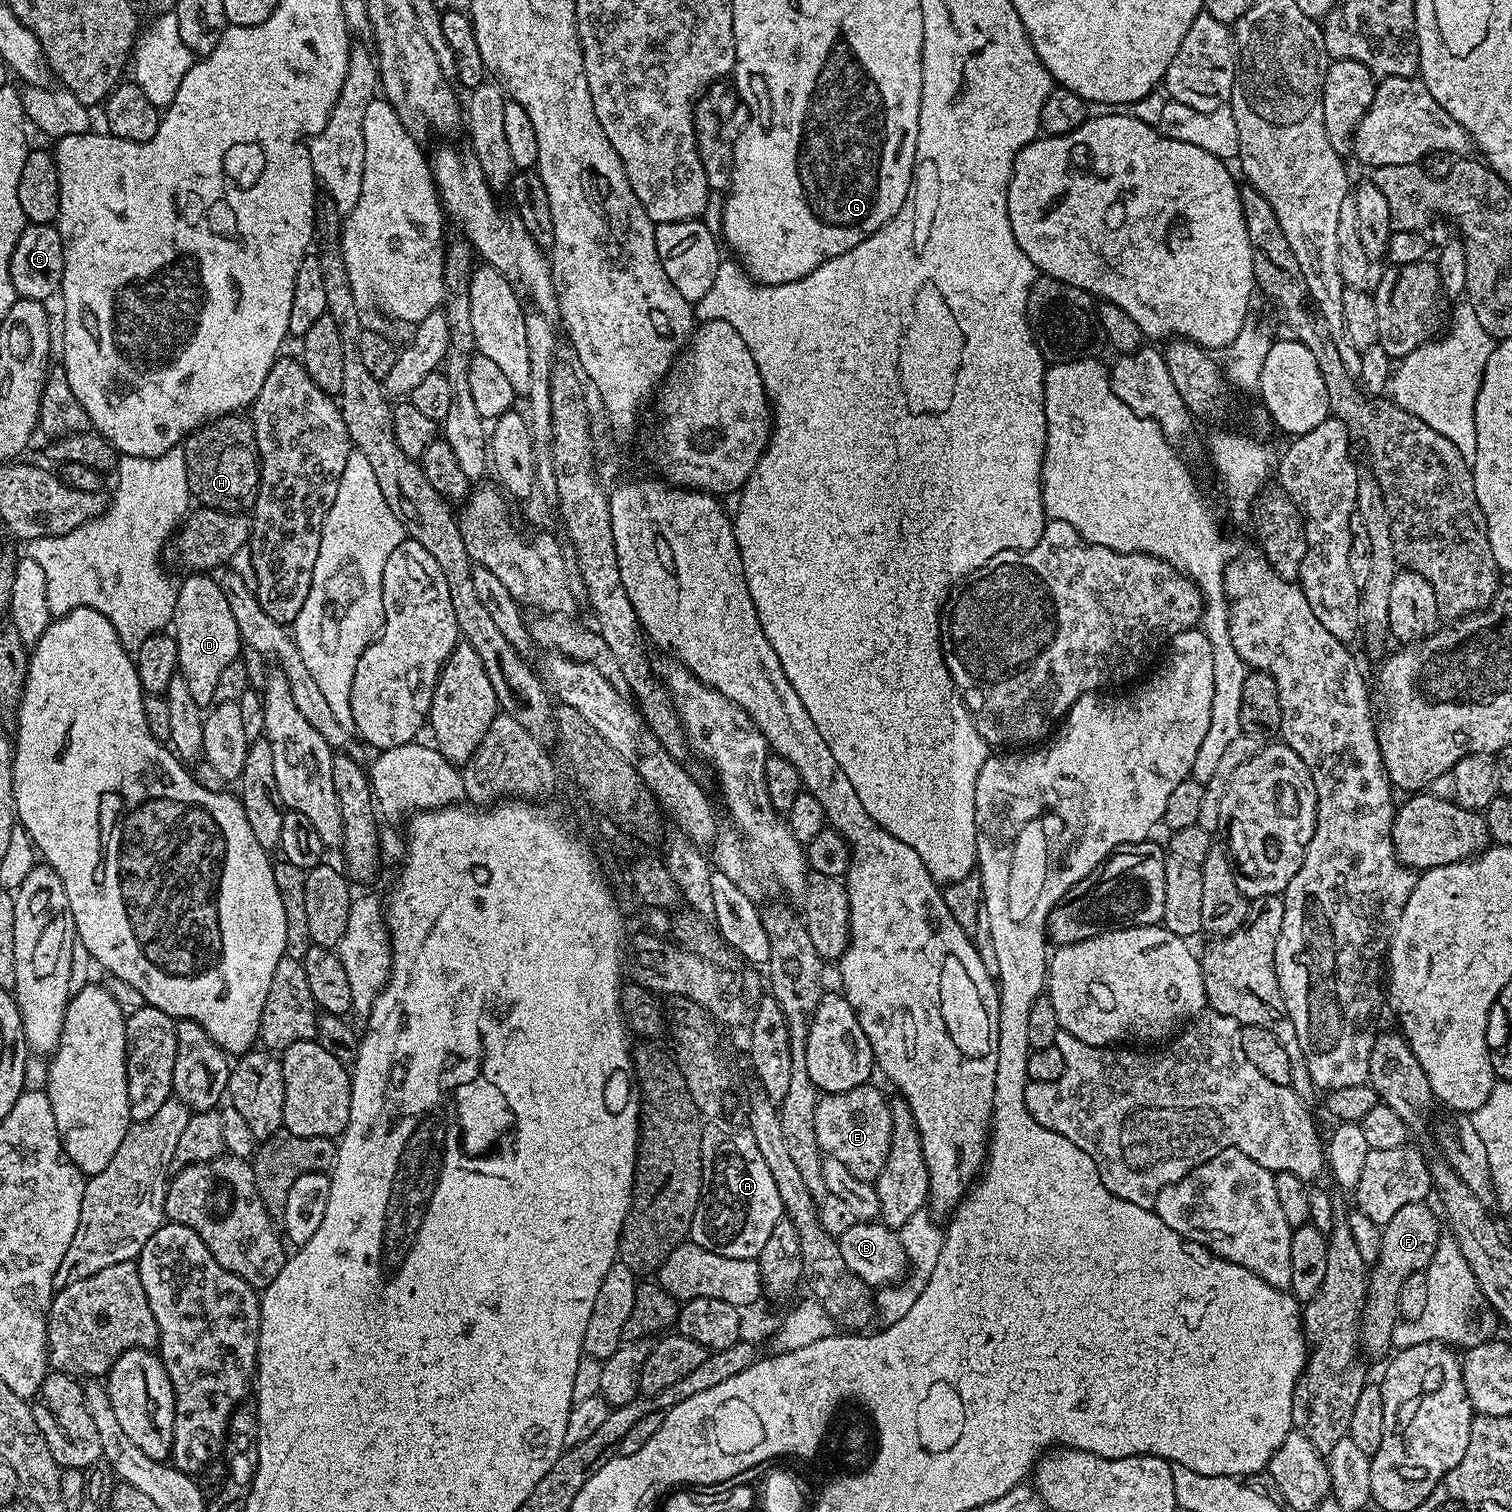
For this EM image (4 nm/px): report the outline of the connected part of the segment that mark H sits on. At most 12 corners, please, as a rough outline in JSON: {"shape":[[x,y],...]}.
{"shape":[[247,415],[218,416],[182,447],[197,505],[255,505],[260,455]]}

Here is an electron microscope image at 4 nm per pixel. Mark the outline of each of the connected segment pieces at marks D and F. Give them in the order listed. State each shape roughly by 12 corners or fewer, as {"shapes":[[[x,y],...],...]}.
{"shapes":[[[216,576],[179,581],[172,615],[194,702],[214,701],[241,655]],[[1410,1202],[1382,1226],[1360,1321],[1365,1353],[1392,1348],[1398,1294],[1424,1272],[1441,1217]]]}

